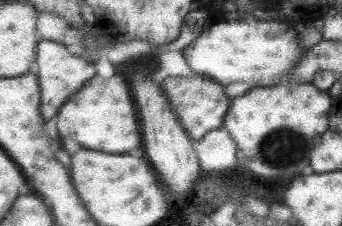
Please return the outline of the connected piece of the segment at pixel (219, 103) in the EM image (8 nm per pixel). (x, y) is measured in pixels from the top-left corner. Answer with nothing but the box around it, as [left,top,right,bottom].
[159,75,229,141]

